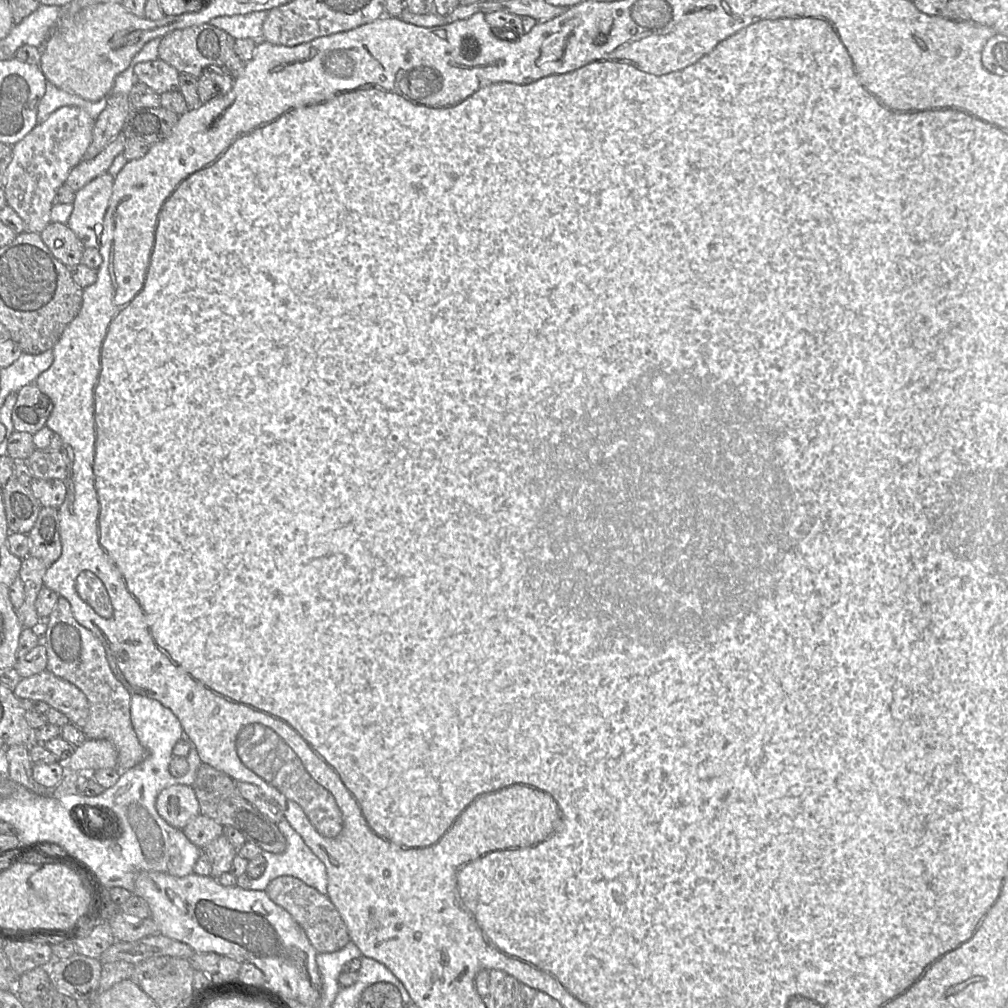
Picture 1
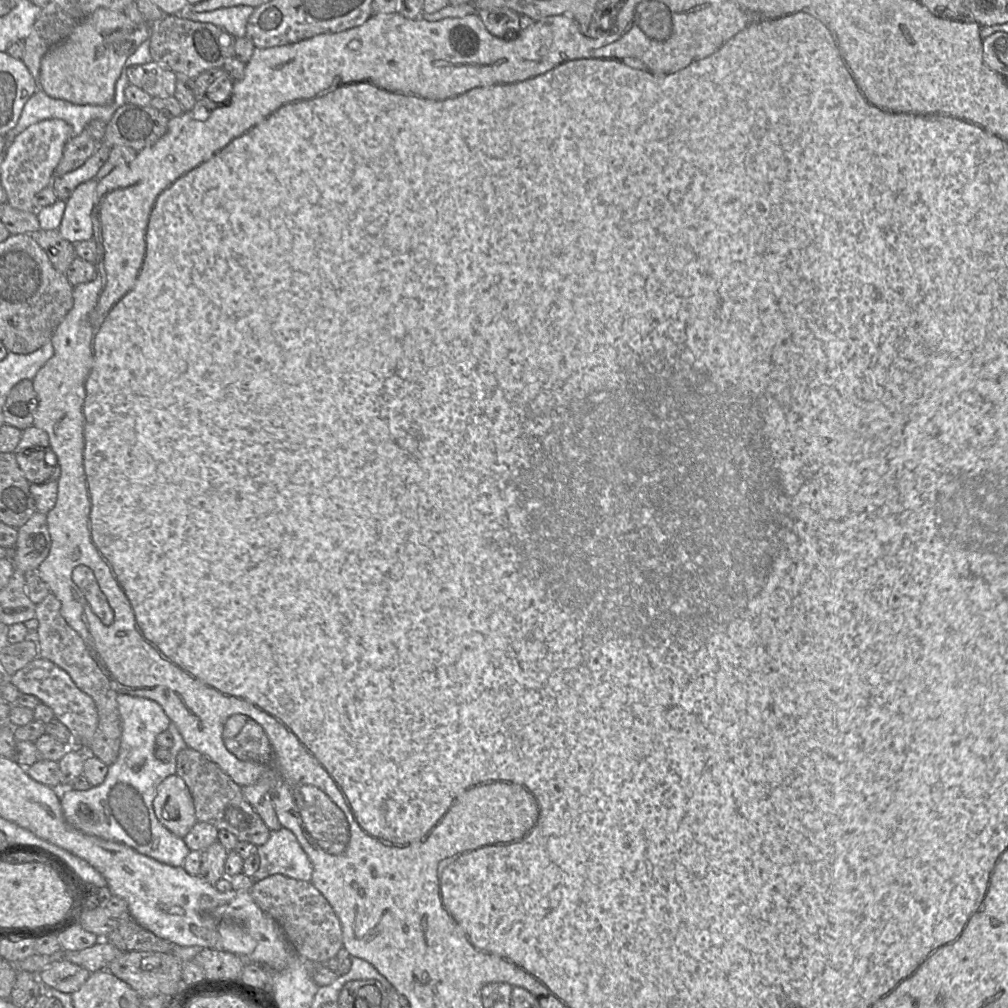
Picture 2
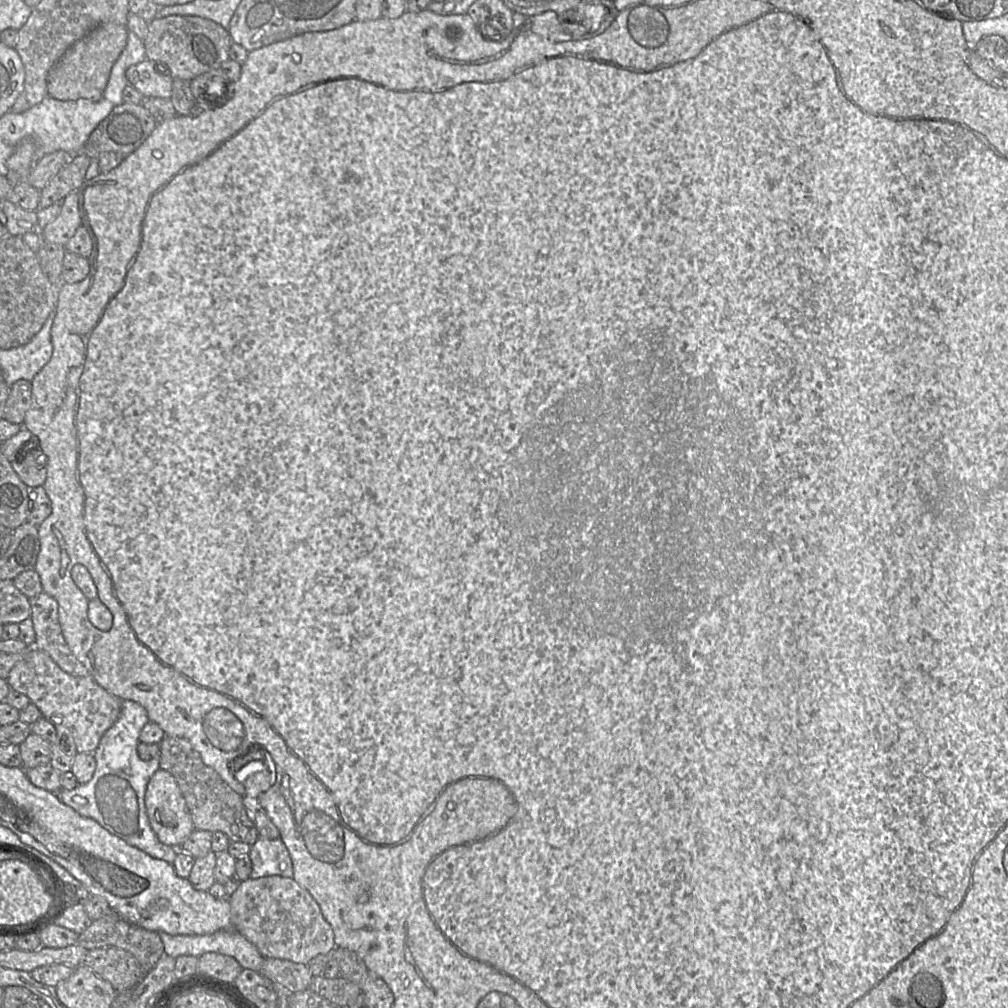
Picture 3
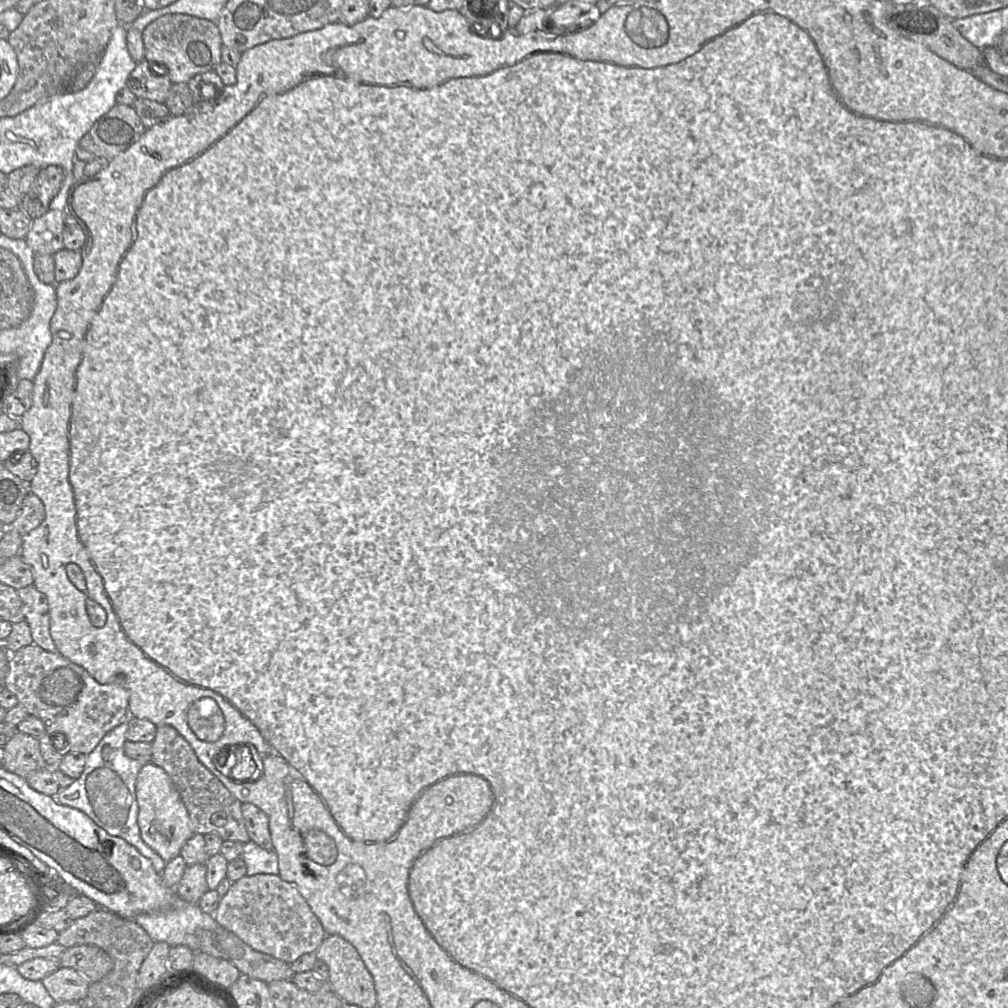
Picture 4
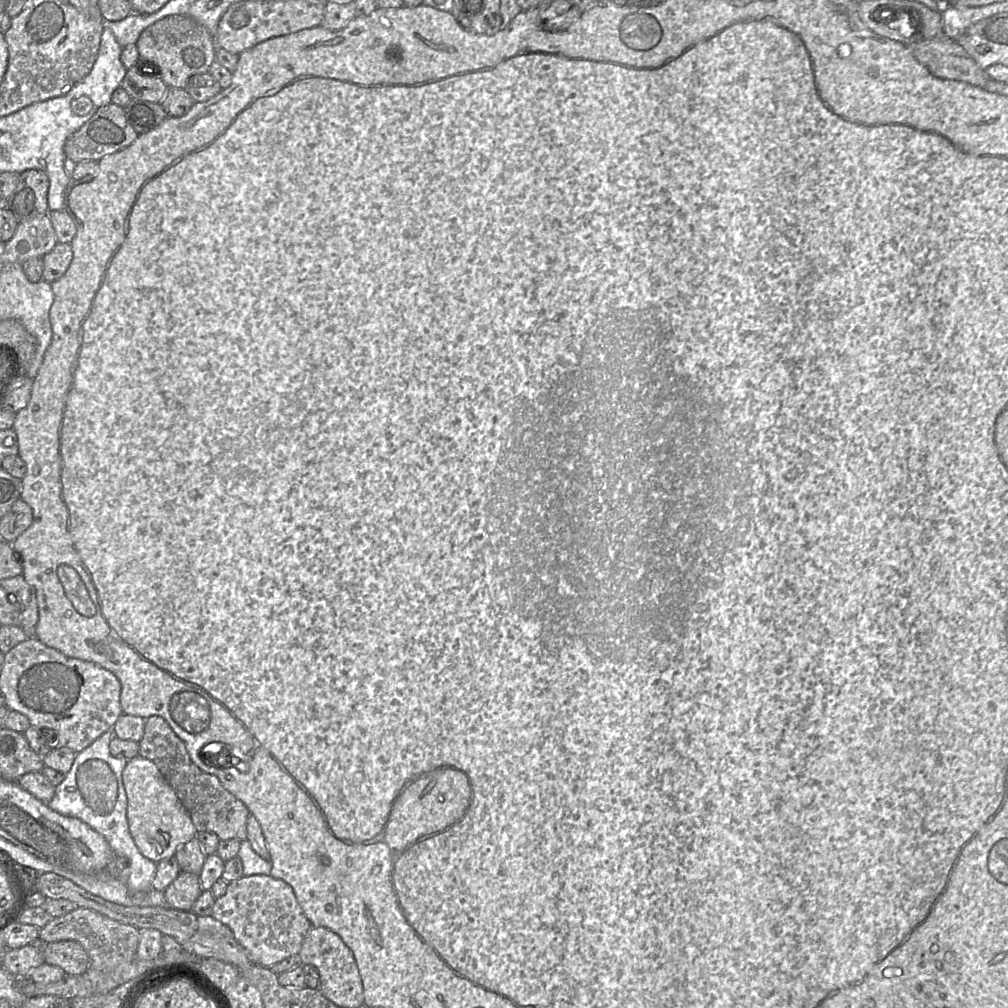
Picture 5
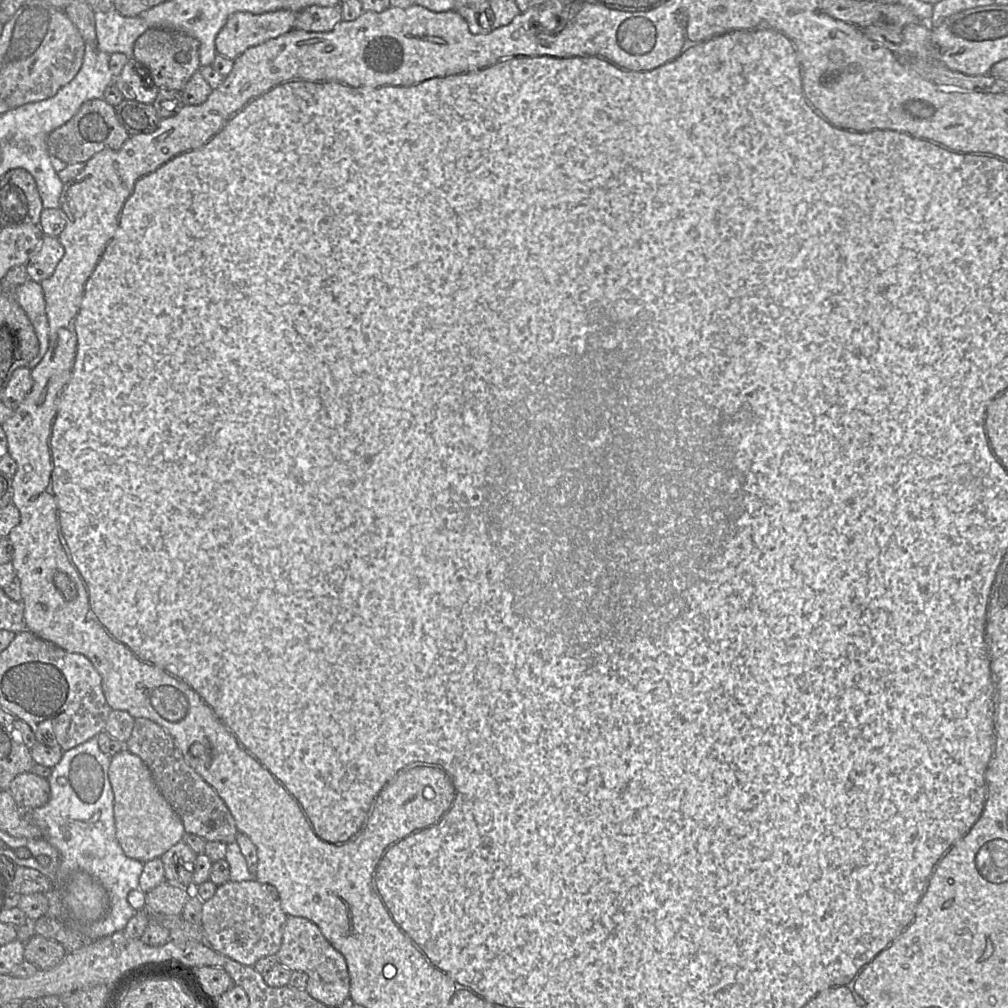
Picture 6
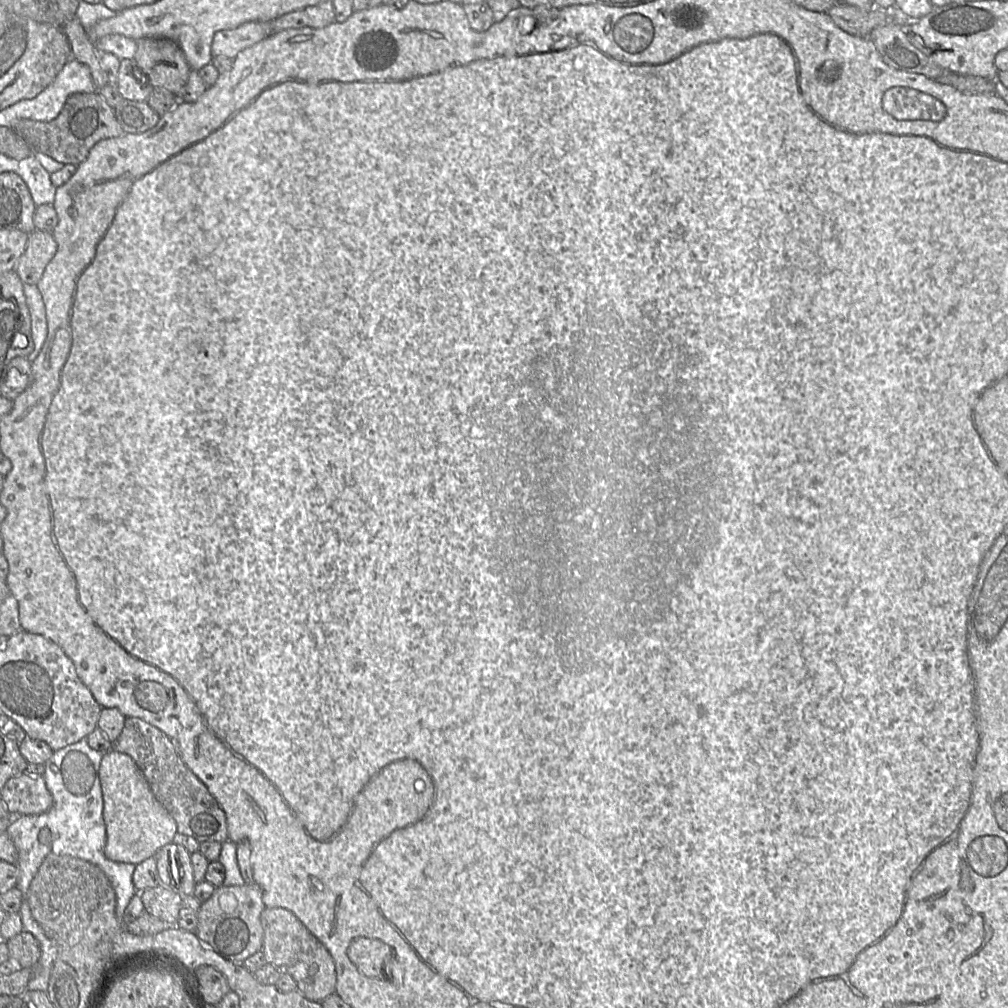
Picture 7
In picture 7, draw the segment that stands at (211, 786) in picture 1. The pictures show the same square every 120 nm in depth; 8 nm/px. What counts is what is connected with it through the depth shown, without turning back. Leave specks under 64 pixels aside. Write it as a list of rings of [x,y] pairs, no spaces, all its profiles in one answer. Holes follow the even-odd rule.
[[[126,717],[123,730],[112,749],[129,755],[146,778],[155,798],[177,824],[177,832],[205,841],[226,842],[227,821],[224,810],[206,785],[186,766],[177,746],[164,732],[137,717]]]

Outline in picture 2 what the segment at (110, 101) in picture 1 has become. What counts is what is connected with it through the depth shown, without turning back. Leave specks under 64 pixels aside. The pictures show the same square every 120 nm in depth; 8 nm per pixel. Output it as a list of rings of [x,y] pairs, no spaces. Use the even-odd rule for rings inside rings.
[[[91,121],[80,134],[74,134],[64,147],[62,158],[55,169],[61,176],[81,167],[103,142],[107,123]]]

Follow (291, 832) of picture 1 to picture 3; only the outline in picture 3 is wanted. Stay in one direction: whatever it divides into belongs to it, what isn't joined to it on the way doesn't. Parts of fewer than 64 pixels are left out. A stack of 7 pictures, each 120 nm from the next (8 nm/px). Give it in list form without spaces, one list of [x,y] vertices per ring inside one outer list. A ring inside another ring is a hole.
[[[259,837],[248,855],[252,862],[251,879],[273,875],[293,878],[292,861],[280,838],[270,840]]]

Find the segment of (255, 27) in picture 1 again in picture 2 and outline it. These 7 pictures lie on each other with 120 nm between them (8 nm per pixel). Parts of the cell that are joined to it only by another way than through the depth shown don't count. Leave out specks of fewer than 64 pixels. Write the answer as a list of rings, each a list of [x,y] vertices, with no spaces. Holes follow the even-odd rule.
[[[247,5],[219,8],[207,12],[184,12],[182,18],[212,23],[230,33],[236,38],[246,36],[246,25],[254,8]]]

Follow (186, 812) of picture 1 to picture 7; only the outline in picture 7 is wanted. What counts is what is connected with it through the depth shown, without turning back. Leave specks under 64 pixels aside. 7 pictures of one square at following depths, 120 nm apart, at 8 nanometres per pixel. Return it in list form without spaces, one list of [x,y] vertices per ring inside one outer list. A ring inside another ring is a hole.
[[[113,749],[106,752],[99,777],[106,826],[104,853],[108,859],[137,865],[173,841],[177,833],[176,821],[155,798],[142,771],[129,755]]]

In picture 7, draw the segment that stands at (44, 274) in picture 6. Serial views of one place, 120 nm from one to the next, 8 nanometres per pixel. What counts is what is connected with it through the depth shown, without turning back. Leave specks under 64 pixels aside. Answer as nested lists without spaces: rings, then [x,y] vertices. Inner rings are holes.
[[[35,229],[29,234],[26,249],[14,268],[24,284],[38,284],[57,247],[50,232]]]

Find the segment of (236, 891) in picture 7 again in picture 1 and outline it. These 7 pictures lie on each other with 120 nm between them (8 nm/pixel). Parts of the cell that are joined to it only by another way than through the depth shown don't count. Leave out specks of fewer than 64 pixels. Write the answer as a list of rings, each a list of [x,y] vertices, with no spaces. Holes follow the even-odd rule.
[[[294,876],[277,877],[269,883],[265,892],[275,904],[286,910],[300,925],[317,953],[338,951],[350,941],[346,925],[329,897],[300,879]]]

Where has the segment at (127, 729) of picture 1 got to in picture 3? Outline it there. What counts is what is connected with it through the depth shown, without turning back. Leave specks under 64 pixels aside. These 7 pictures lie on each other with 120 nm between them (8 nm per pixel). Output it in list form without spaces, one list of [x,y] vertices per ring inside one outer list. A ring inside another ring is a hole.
[[[42,592],[29,599],[31,620],[35,630],[35,647],[47,653],[66,673],[78,677],[89,676],[86,667],[67,645],[58,616],[57,601]]]

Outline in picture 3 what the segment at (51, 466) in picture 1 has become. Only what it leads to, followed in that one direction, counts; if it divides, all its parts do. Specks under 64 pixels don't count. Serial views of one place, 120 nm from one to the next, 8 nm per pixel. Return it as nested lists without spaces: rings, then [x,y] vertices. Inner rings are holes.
[[[40,448],[24,450],[18,458],[8,457],[8,459],[16,474],[28,488],[44,485],[47,478],[47,456]]]

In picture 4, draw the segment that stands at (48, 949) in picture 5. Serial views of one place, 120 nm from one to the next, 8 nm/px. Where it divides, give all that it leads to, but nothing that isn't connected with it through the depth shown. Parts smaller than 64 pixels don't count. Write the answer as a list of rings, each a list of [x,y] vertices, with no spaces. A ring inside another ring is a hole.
[[[96,945],[68,947],[59,961],[62,967],[79,971],[90,982],[101,980],[114,967],[111,956]]]

